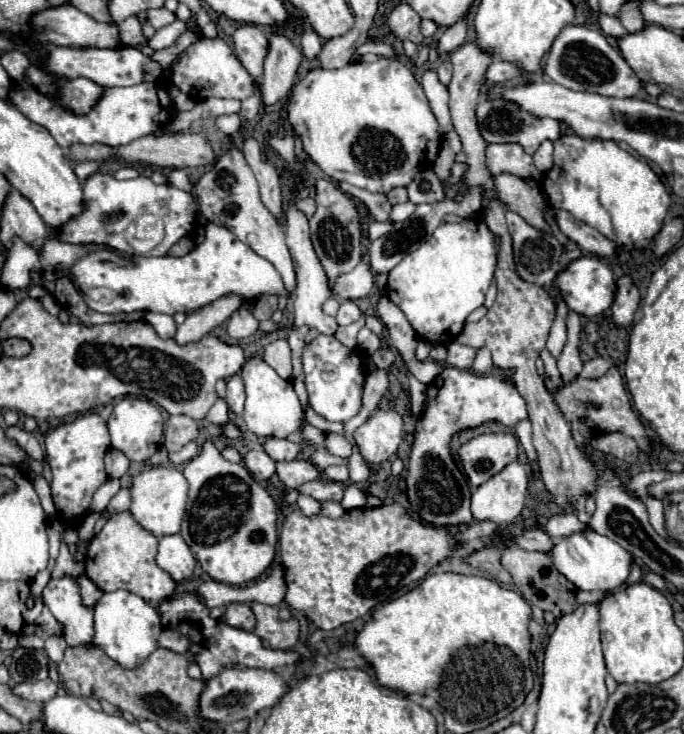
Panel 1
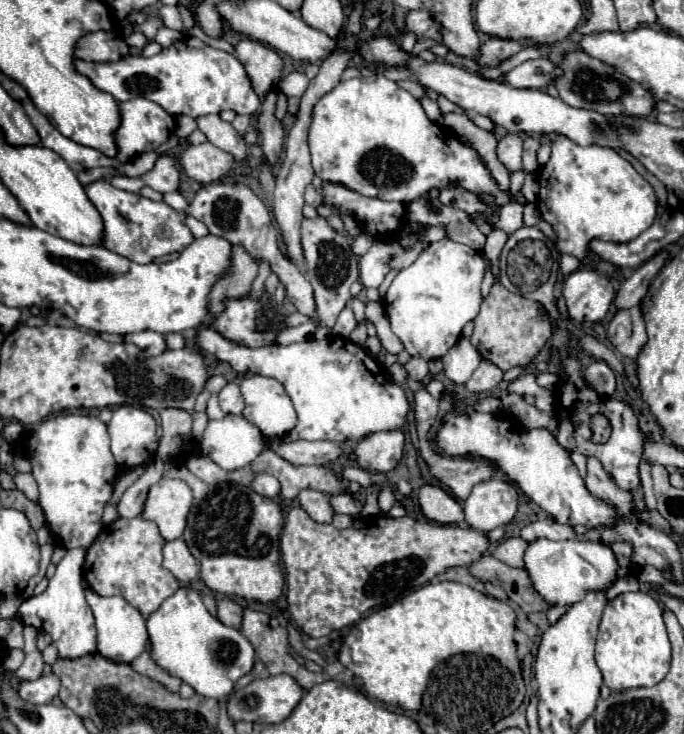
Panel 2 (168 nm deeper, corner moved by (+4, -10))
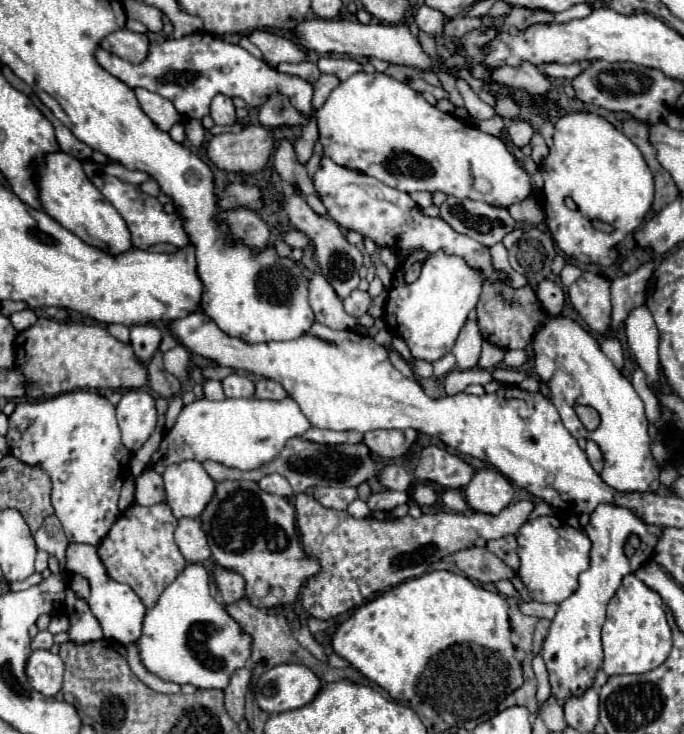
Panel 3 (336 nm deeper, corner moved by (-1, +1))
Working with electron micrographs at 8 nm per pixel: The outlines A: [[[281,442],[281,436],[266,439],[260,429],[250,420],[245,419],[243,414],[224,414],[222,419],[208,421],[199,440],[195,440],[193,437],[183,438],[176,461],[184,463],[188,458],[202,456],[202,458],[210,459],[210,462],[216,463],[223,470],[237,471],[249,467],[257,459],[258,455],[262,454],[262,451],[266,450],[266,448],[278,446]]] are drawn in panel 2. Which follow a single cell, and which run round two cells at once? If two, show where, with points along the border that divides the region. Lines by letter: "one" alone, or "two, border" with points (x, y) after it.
A: one

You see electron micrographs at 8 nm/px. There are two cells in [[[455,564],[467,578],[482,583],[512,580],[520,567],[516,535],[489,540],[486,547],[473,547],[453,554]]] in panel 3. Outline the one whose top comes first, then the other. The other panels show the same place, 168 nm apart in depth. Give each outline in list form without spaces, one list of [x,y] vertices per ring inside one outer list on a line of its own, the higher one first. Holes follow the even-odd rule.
[[[511,534],[504,538],[489,540],[486,543],[486,548],[490,552],[499,556],[500,560],[507,563],[508,567],[518,571],[520,567],[520,558],[518,553],[518,542],[516,535]]]
[[[473,547],[459,550],[453,554],[455,564],[467,578],[482,583],[496,583],[498,580],[512,580],[517,571],[508,567],[507,563],[499,559],[499,556],[490,552],[486,547]]]

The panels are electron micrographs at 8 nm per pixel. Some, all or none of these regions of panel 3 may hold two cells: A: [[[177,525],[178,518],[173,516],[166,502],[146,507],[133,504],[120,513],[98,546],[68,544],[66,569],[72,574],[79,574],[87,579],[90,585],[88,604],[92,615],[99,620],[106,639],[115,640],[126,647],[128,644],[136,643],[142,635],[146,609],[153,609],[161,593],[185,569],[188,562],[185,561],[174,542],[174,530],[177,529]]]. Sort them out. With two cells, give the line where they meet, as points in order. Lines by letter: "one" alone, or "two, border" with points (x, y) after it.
A: two, border (98, 546), (97, 554), (106, 573), (116, 581), (126, 583), (136, 593), (146, 608)

